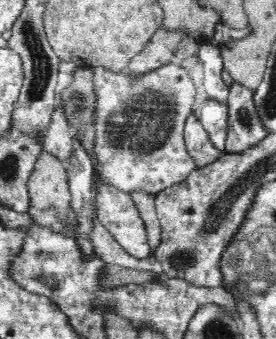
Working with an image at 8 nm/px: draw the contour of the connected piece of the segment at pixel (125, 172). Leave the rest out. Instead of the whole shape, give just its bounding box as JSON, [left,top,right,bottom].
[90,60,197,194]

